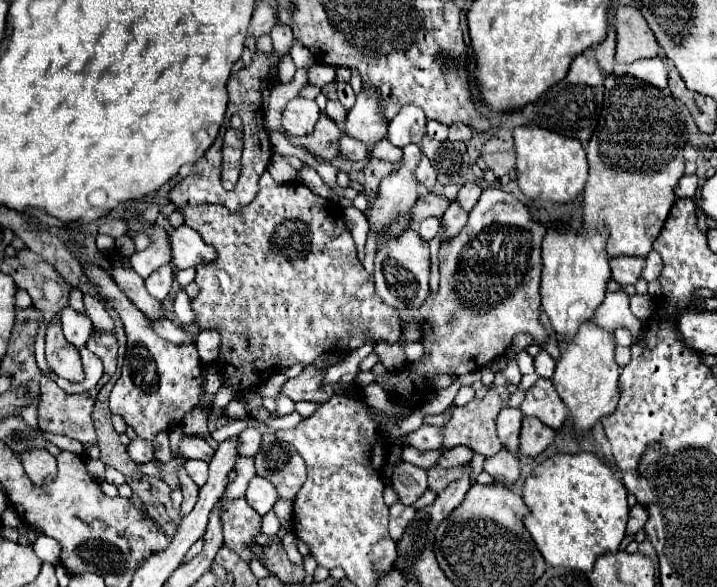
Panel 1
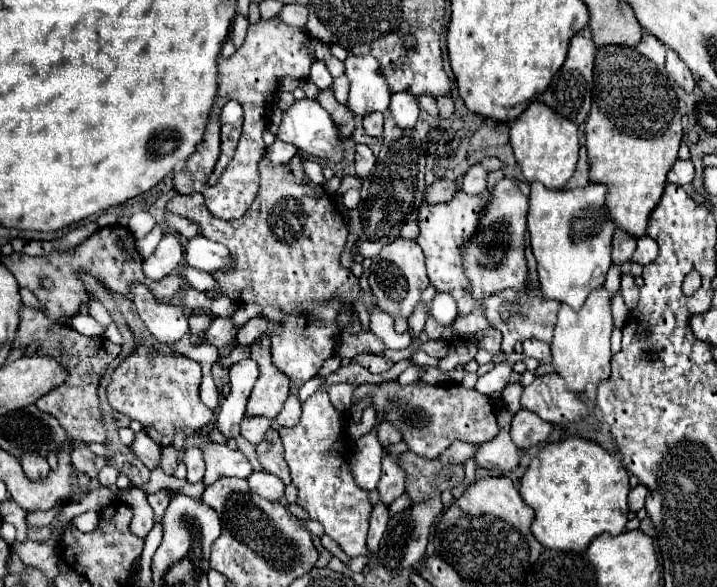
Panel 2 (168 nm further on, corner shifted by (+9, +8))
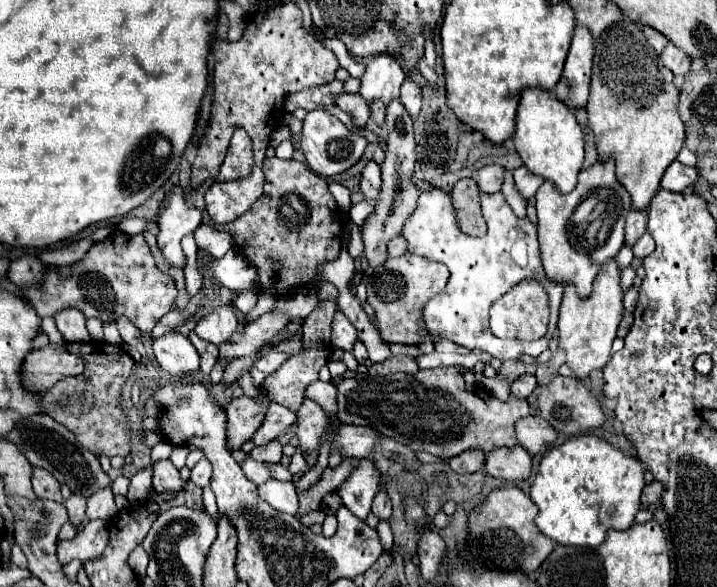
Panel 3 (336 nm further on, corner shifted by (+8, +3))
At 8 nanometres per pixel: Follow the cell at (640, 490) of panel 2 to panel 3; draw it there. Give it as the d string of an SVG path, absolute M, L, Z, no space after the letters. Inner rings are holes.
M653 481L649 485L645 485L643 493L641 493L641 505L659 505L659 497L661 497L663 485L659 481Z

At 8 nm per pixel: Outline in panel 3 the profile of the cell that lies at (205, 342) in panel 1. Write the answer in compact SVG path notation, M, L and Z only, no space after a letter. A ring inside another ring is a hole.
M265 313L257 321L247 321L243 329L235 329L235 333L227 341L223 341L223 345L219 345L219 361L211 371L211 383L219 383L231 361L255 353L263 343L271 341L271 337L287 323L289 319L285 315Z

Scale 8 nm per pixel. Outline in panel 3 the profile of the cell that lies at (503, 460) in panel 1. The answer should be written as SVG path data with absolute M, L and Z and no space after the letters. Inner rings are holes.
M521 445L499 447L487 453L485 471L497 479L519 481L531 475L531 459Z

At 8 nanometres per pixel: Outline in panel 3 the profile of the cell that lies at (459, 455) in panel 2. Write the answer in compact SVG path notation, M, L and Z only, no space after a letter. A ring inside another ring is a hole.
M467 451L449 459L449 467L455 473L475 473L483 467L483 463L485 463L483 451Z

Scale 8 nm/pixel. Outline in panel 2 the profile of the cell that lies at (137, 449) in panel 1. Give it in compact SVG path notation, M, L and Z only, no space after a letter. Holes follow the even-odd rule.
M140 430L140 432L136 434L136 440L134 440L134 444L132 444L130 448L132 448L132 452L134 452L150 470L158 468L162 446L158 446L154 440L150 440L150 436L146 436L144 430Z

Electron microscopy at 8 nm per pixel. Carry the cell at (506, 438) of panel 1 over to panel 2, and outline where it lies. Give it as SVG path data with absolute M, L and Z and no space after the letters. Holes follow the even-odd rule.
M510 382L504 390L502 390L502 400L506 404L506 408L516 414L522 406L520 406L520 394L522 394L522 384L520 382Z

